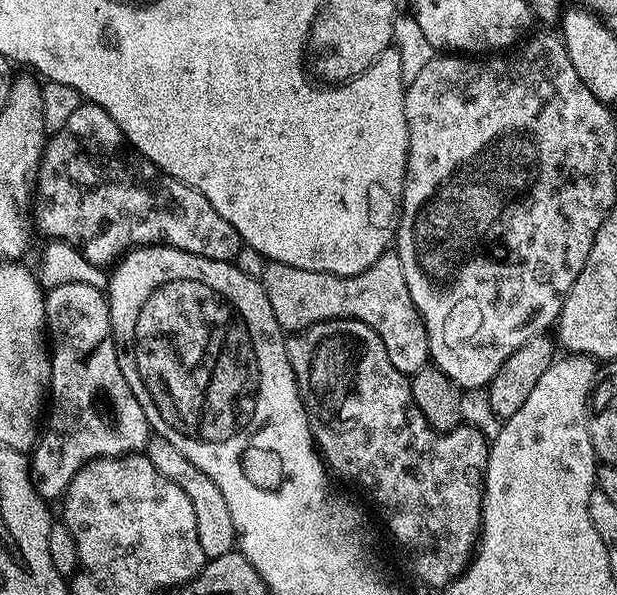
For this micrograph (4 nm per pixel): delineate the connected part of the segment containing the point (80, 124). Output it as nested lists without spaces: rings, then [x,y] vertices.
[[[81,104],[64,127],[47,139],[34,186],[34,214],[35,210],[42,233],[49,234],[49,239],[76,247],[81,259],[92,266],[115,263],[129,250],[141,246],[173,246],[176,250],[185,250],[188,256],[226,262],[235,259],[242,245],[236,230],[214,212],[202,192],[164,174],[152,161],[136,153],[112,117],[100,106],[91,104]]]

